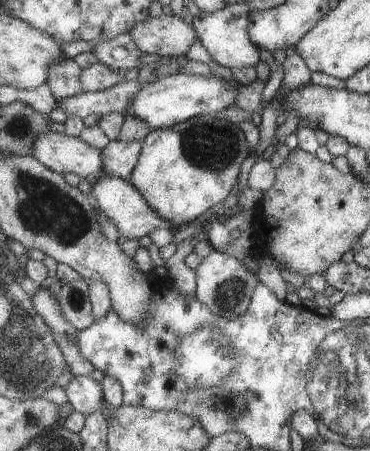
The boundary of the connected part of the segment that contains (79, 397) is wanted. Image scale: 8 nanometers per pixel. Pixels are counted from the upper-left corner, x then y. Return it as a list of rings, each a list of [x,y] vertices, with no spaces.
[[[74,376],[63,389],[67,397],[67,408],[79,411],[84,415],[103,410],[106,403],[103,402],[101,383],[89,376]]]

